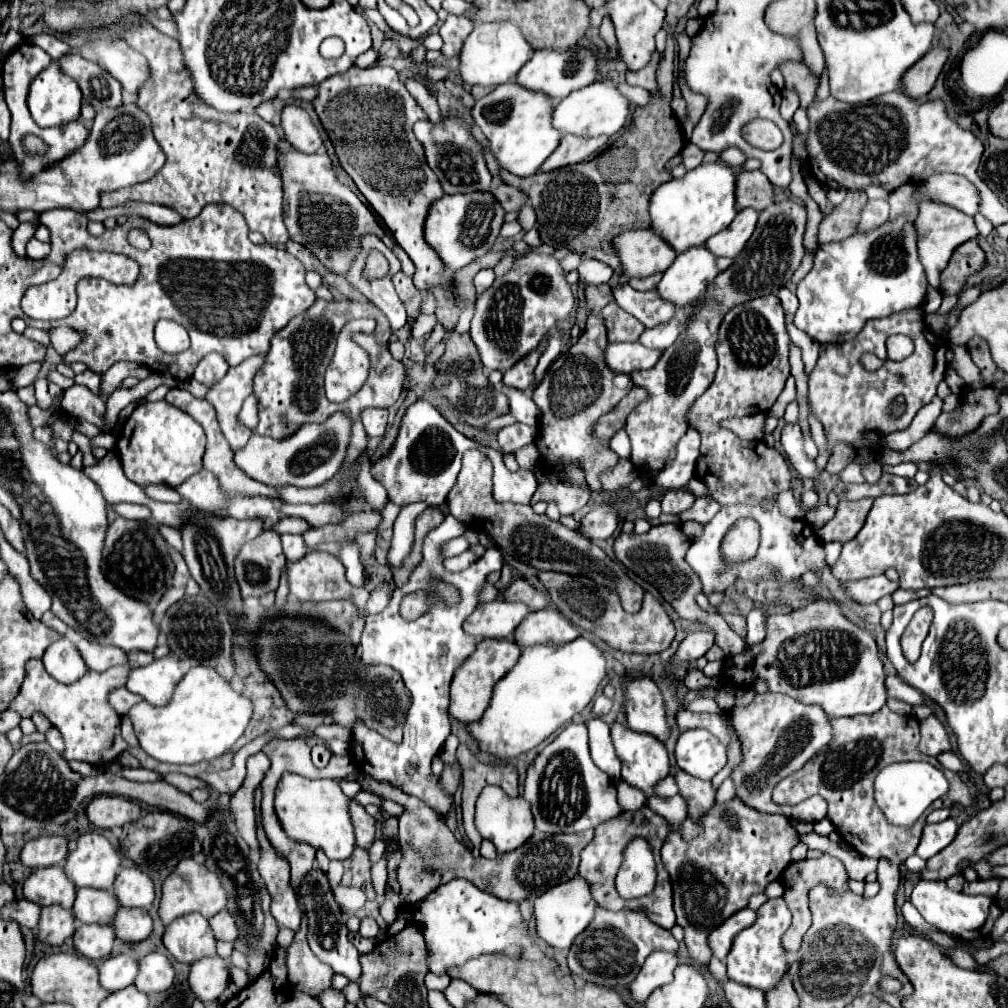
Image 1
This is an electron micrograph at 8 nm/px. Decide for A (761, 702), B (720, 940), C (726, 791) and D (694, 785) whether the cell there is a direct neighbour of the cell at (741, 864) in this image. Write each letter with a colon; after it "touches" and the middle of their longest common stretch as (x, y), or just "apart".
A: touches (760, 811)
B: touches (720, 925)
C: touches (726, 800)
D: touches (702, 816)

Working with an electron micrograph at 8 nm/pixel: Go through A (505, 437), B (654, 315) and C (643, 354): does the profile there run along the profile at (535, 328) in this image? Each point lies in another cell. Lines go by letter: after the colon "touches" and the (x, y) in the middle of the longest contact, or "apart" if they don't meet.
A: apart
B: apart
C: apart

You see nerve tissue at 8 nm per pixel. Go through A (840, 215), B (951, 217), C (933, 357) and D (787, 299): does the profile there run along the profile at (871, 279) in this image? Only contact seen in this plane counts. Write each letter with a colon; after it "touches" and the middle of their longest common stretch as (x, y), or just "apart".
A: touches (839, 240)
B: touches (918, 254)
C: touches (866, 322)
D: touches (798, 304)

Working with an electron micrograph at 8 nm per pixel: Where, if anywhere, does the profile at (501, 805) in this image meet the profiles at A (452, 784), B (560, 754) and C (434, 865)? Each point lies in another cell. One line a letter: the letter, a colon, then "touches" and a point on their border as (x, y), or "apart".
A: apart
B: touches (530, 811)
C: touches (520, 846)

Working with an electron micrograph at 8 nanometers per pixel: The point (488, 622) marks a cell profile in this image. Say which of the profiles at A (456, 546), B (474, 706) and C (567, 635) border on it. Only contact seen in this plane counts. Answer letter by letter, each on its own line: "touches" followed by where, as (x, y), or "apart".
A: apart
B: touches (496, 637)
C: touches (520, 623)

